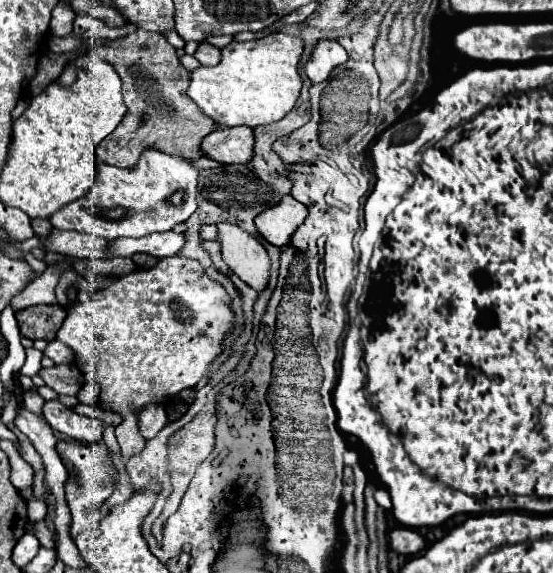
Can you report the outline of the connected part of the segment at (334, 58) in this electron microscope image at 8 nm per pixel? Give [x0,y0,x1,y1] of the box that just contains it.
[305,40,347,84]

